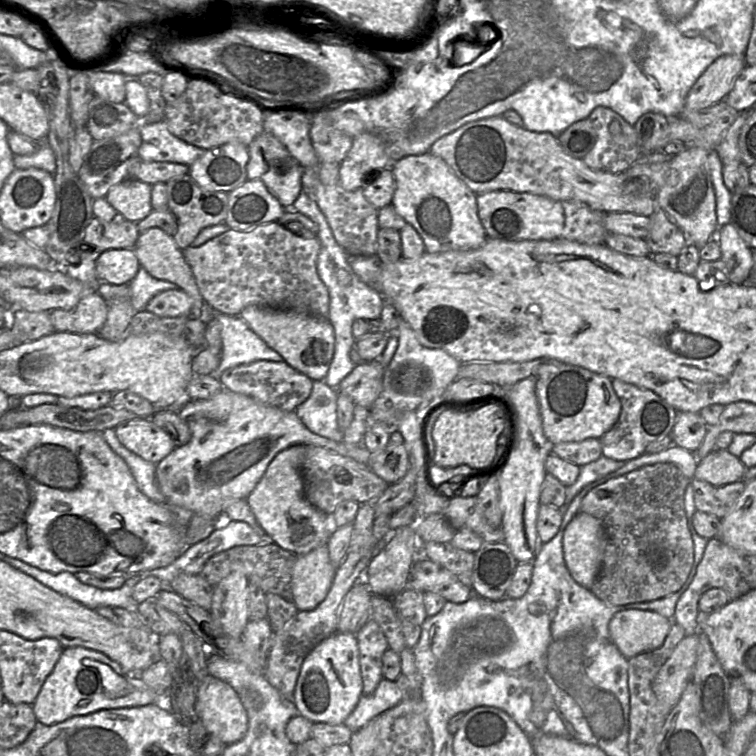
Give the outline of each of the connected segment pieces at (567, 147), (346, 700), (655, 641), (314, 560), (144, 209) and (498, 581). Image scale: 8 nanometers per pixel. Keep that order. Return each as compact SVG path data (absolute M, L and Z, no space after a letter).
M586 118L573 123L557 139L569 156L582 159L594 147L596 132Z
M337 631L318 644L305 658L293 692L300 715L313 723L344 724L363 695L356 635Z
M637 609L617 612L609 622L609 634L620 653L630 659L659 648L672 620L652 611Z
M327 544L296 557L291 586L293 602L299 611L312 611L324 601L336 570L330 561Z
M126 178L112 186L105 198L125 219L137 223L153 209L151 186L136 178Z
M484 543L474 553L472 589L477 596L499 601L506 597L517 560L509 547L503 543Z

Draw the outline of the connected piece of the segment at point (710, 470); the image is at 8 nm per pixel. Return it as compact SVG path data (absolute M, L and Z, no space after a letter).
M715 448L698 462L694 477L714 486L744 480L747 468L727 449Z

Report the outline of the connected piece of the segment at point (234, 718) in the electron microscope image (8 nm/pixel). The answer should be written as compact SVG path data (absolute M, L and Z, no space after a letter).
M210 674L199 684L196 693L194 709L197 718L204 726L208 735L215 736L226 745L240 741L248 730L248 716L238 693L226 682L211 676Z

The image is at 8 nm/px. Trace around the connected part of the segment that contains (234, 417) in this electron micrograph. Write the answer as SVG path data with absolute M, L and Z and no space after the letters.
M222 389L218 394L207 400L188 400L177 411L179 417L188 425L191 439L187 444L176 447L156 464L156 482L161 493L170 503L209 519L215 519L223 513L229 502L246 499L262 478L269 463L279 452L292 445L321 446L366 465L368 465L371 457L371 453L363 443L360 445L348 444L344 441L333 441L319 436L303 424L295 411L283 411L267 406L249 396L227 389Z

